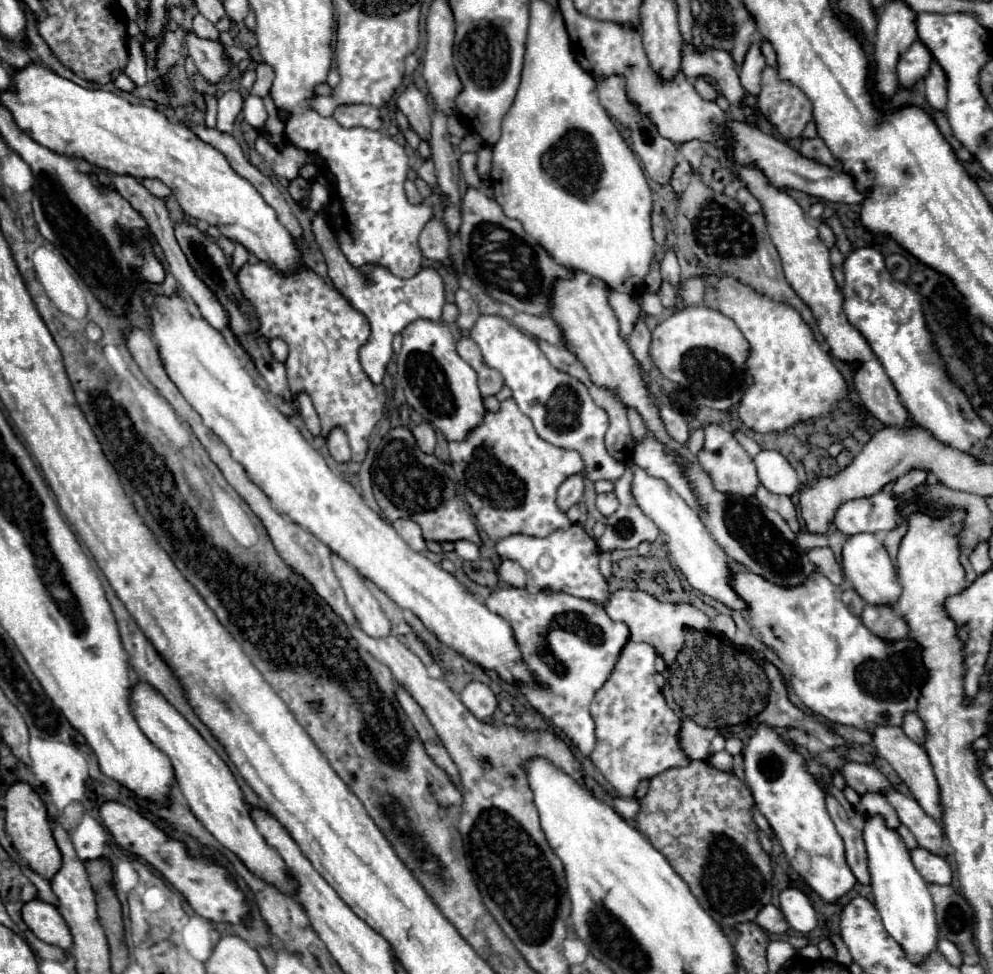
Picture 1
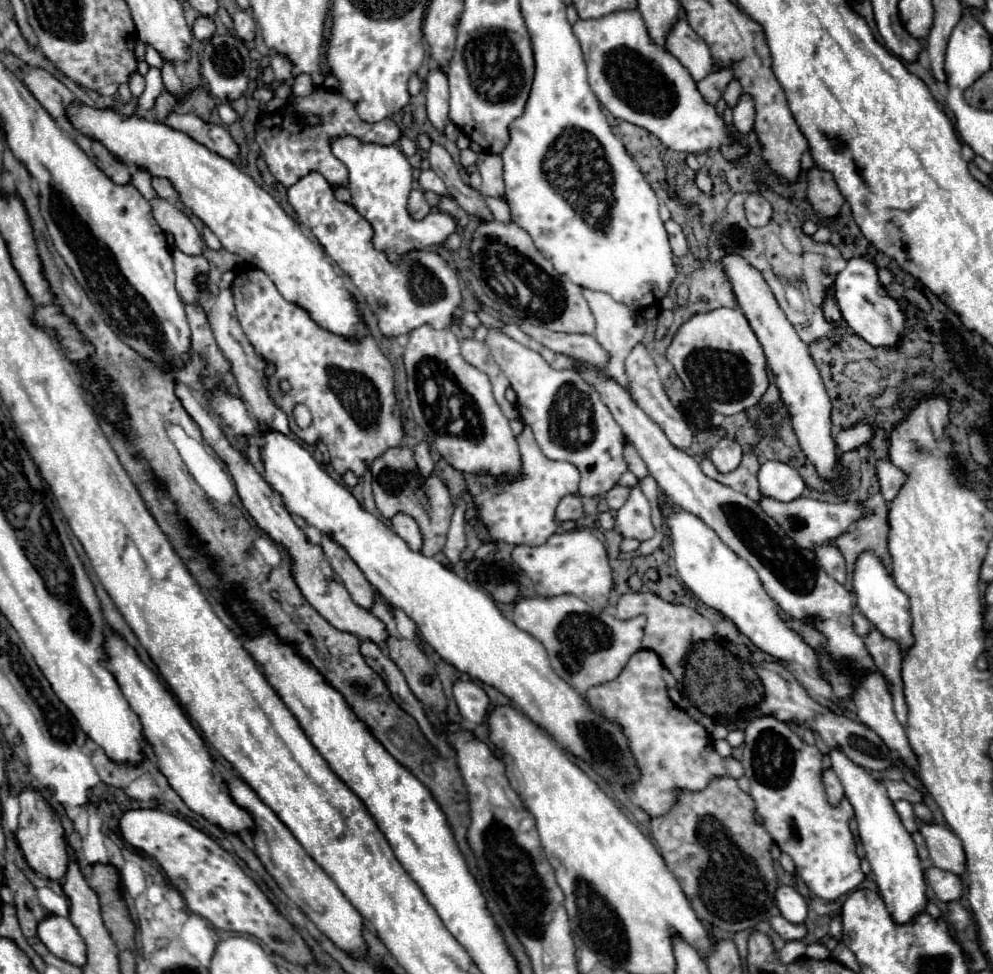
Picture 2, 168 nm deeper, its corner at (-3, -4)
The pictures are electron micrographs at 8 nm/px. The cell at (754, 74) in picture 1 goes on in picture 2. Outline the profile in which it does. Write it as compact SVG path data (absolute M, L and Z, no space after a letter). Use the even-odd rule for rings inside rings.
M742 95L738 107L732 111L732 129L738 135L748 135L754 125L754 103L750 103L750 95Z

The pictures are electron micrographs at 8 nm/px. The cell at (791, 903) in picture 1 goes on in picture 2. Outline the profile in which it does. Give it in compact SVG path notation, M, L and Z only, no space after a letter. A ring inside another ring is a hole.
M778 885L776 889L776 905L782 913L782 917L786 917L790 923L804 923L806 915L808 915L808 905L804 901L804 897L790 885Z

